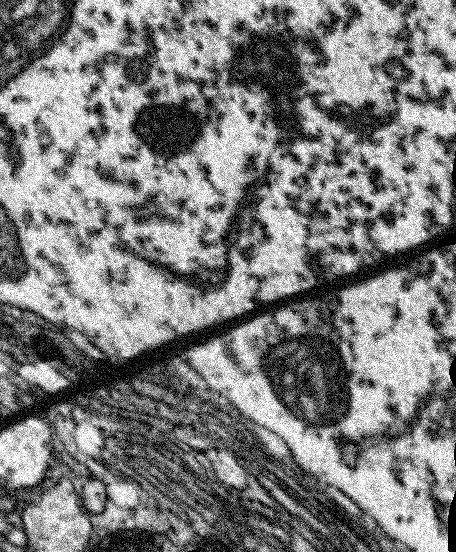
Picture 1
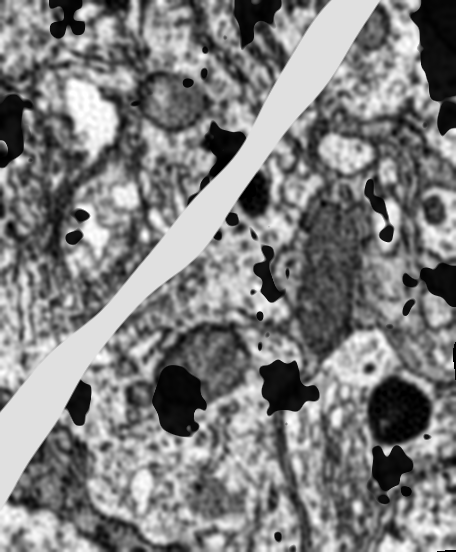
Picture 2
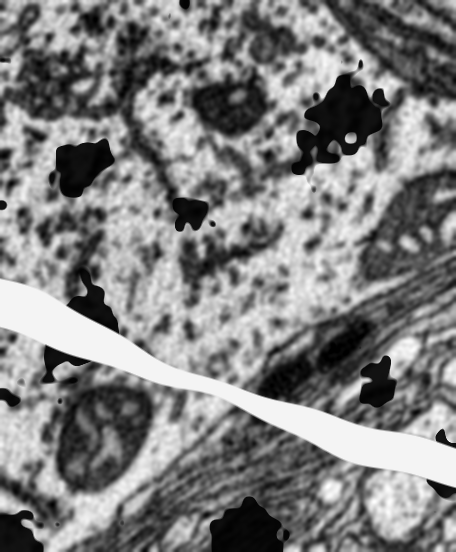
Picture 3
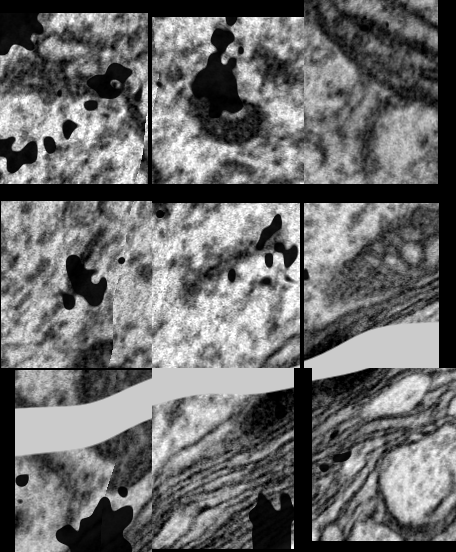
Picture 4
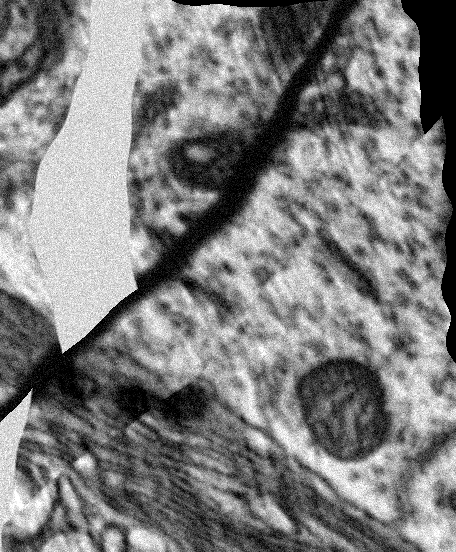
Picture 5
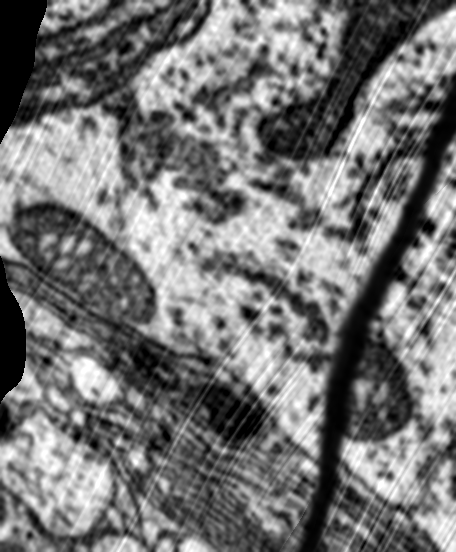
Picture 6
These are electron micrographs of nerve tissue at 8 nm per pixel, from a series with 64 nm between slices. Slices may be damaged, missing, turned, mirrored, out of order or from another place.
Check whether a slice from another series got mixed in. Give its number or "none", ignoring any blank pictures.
2

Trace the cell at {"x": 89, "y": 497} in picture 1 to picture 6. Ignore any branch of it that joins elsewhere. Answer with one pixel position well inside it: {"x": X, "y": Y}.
{"x": 165, "y": 551}

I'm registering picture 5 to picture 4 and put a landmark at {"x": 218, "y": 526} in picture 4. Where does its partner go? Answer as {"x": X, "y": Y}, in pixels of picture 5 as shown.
{"x": 215, "y": 509}

